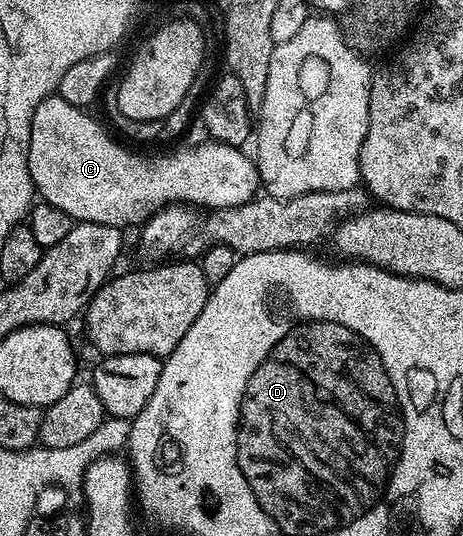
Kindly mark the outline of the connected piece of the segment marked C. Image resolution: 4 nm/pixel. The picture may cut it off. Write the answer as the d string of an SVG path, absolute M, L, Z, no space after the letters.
M45 97L40 107L34 109L28 143L28 171L32 175L35 194L41 200L52 203L52 207L60 207L60 211L73 217L75 222L138 227L167 205L207 205L207 210L213 211L253 201L259 192L260 182L255 158L251 154L249 157L248 154L242 153L246 151L239 146L206 139L203 140L203 145L194 145L191 149L178 149L167 157L145 161L144 158L129 153L124 146L117 145L86 113L89 112L85 108L70 105L63 97Z

